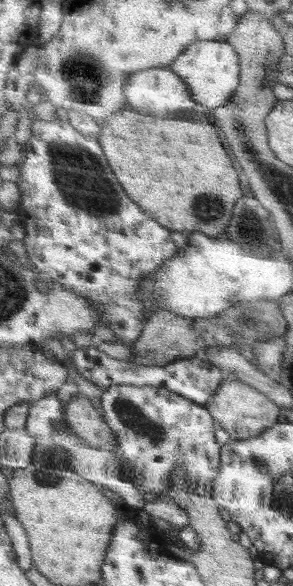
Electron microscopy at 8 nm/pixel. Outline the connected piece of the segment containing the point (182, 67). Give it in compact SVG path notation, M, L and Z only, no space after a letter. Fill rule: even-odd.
M205 40L194 43L180 57L180 61L176 61L171 67L190 85L191 95L196 98L196 101L204 104L212 113L216 113L222 106L231 105L242 84L241 56L237 49L226 40Z

